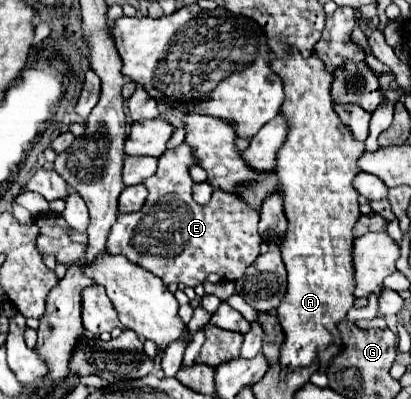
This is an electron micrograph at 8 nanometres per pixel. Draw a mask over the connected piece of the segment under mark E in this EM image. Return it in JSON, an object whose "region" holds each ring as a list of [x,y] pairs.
{"region":[[[180,143],[174,149],[168,149],[158,159],[158,171],[146,179],[148,199],[138,213],[118,215],[118,221],[112,225],[108,235],[108,253],[124,255],[132,263],[152,271],[162,279],[164,285],[184,283],[186,287],[200,285],[210,273],[218,273],[226,281],[236,281],[244,275],[246,267],[256,261],[260,255],[262,237],[258,233],[258,211],[250,209],[238,195],[215,190],[211,200],[206,205],[198,205],[192,199],[192,177],[190,167],[196,165],[196,155],[188,143]]]}

